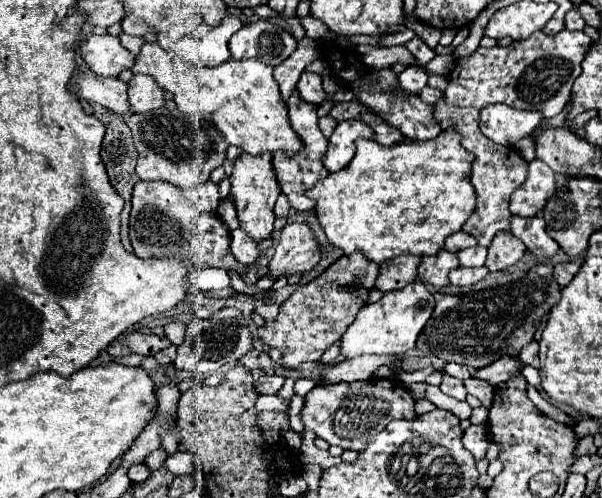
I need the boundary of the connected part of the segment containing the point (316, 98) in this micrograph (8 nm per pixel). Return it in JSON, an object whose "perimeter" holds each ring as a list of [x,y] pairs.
{"perimeter":[[[305,71],[305,73],[301,75],[299,83],[297,83],[297,89],[299,89],[301,99],[305,99],[305,101],[309,101],[309,103],[315,103],[315,105],[323,103],[325,97],[327,97],[327,93],[323,91],[323,79],[321,79],[321,75],[317,75],[317,73]]]}

